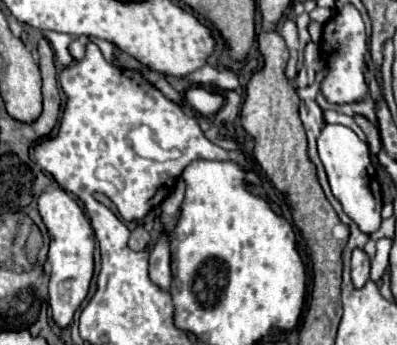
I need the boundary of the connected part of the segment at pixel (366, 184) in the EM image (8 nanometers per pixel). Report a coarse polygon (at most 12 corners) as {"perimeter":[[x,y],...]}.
{"perimeter":[[345,125],[317,139],[331,191],[357,227],[381,225],[369,147]]}

